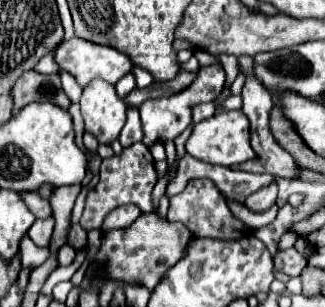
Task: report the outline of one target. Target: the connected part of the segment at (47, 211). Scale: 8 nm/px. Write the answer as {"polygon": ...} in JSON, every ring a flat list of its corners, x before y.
{"polygon":[[38,192,36,194,22,194,26,206,30,208,30,212,34,212,36,218,50,218,52,216,52,206,46,198,42,198]]}

